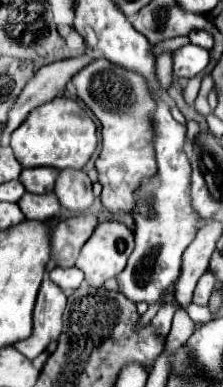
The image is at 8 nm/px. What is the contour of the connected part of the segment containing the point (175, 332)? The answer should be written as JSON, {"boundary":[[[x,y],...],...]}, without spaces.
{"boundary":[[[179,309],[175,313],[175,317],[173,317],[173,327],[171,327],[169,335],[167,335],[167,345],[169,345],[167,351],[171,353],[177,347],[181,347],[193,335],[193,329],[195,329],[195,325],[189,319],[189,315],[185,313],[185,309]]]}

